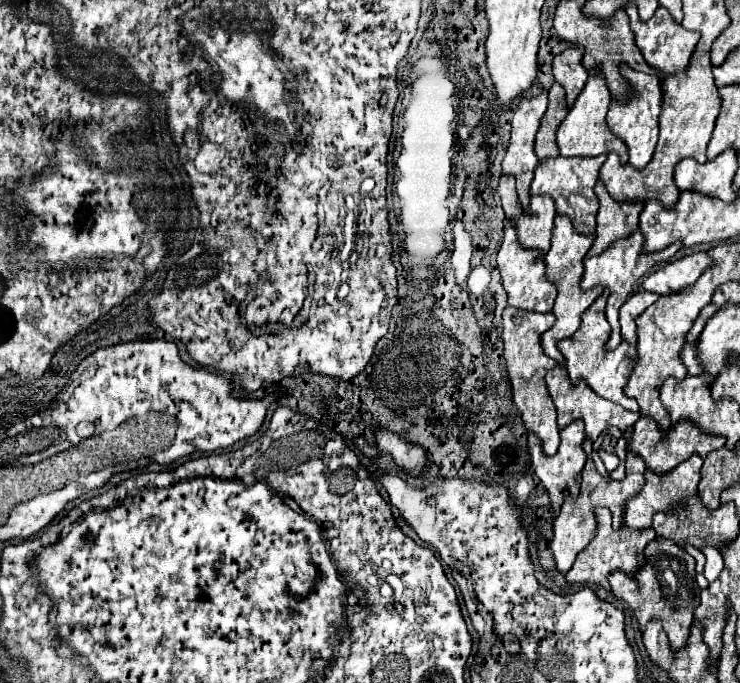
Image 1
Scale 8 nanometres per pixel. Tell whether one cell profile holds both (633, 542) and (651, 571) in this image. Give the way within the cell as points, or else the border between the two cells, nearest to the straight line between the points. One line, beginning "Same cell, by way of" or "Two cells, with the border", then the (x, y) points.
Two cells, with the border (611, 591), (608, 576), (616, 570), (621, 570), (627, 575), (635, 575), (644, 566), (644, 548), (657, 537)

